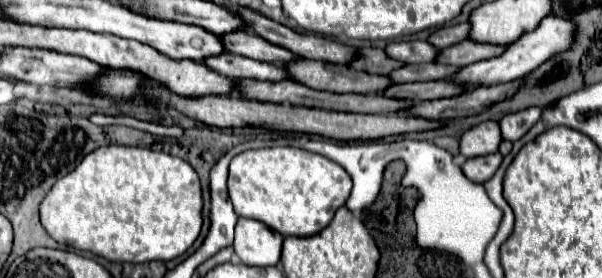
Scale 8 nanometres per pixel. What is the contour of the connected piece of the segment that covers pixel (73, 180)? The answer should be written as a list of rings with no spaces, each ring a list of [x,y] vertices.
[[[110,144],[86,154],[74,172],[66,174],[50,188],[40,202],[40,222],[56,242],[112,262],[168,262],[184,254],[198,238],[202,228],[200,210],[200,180],[188,162],[148,148]]]

